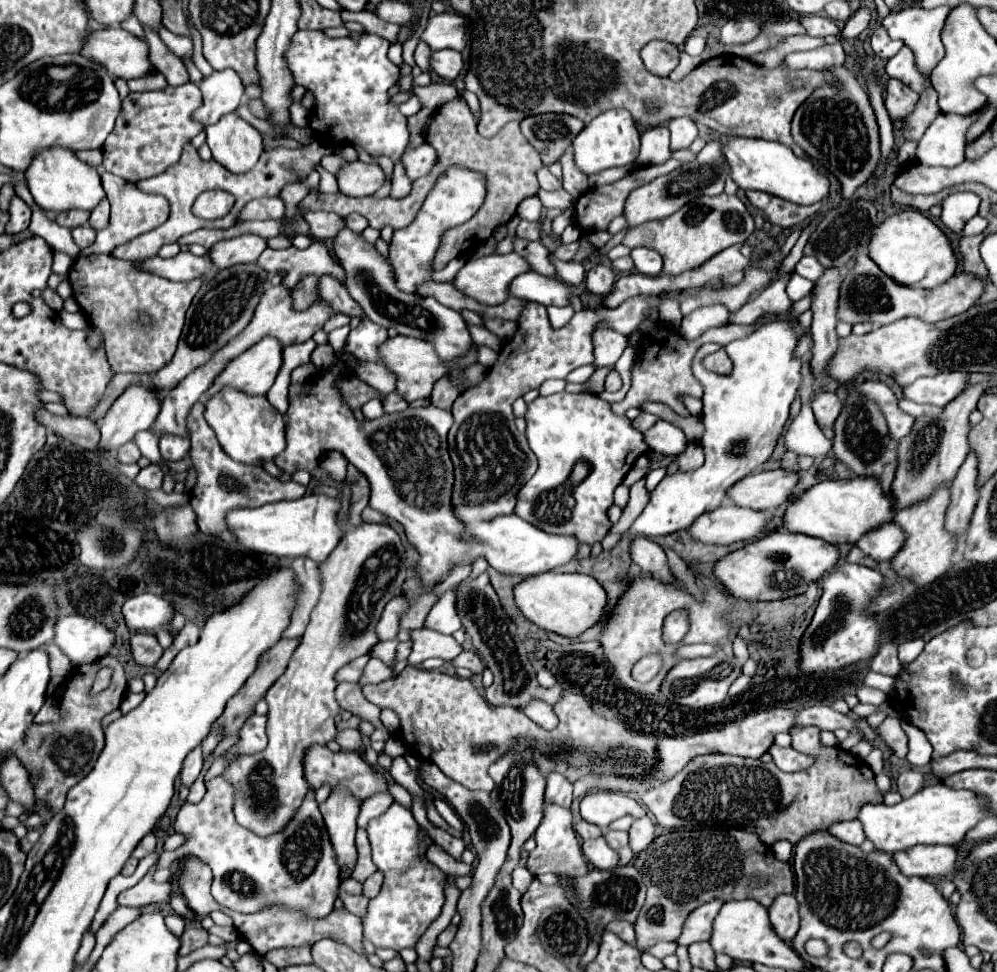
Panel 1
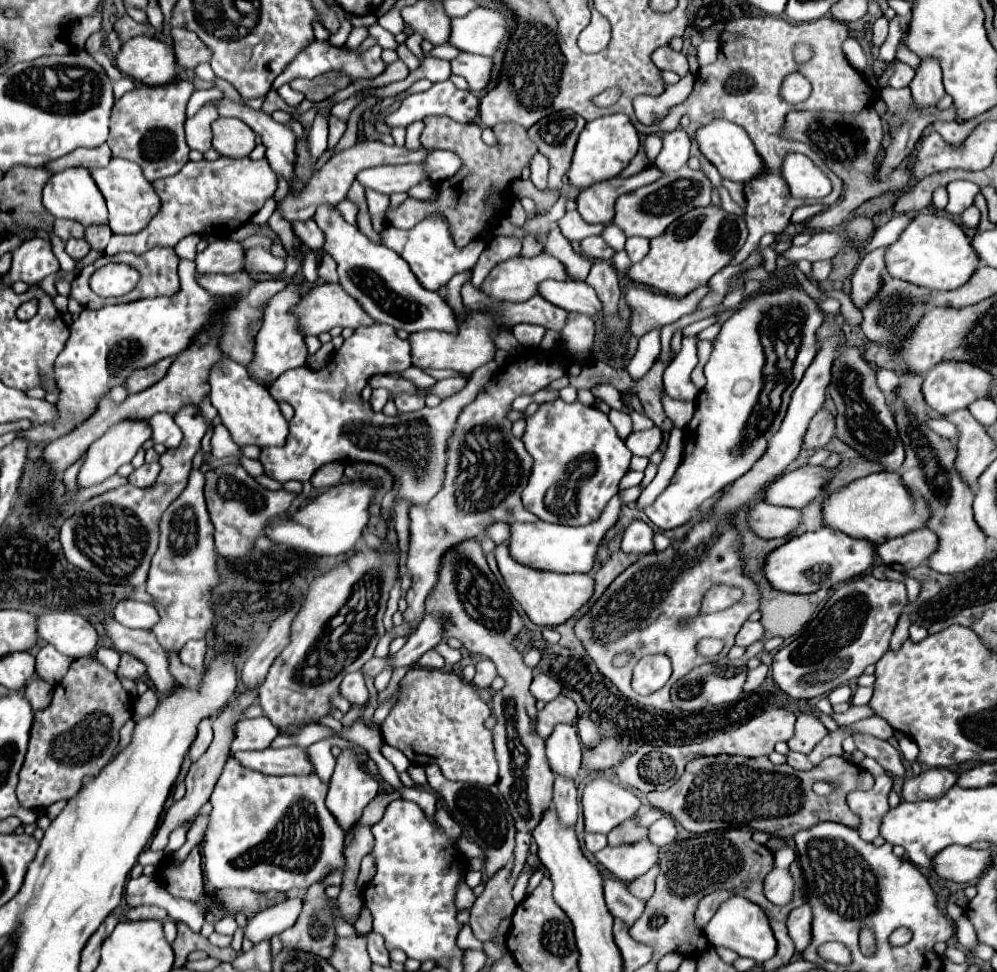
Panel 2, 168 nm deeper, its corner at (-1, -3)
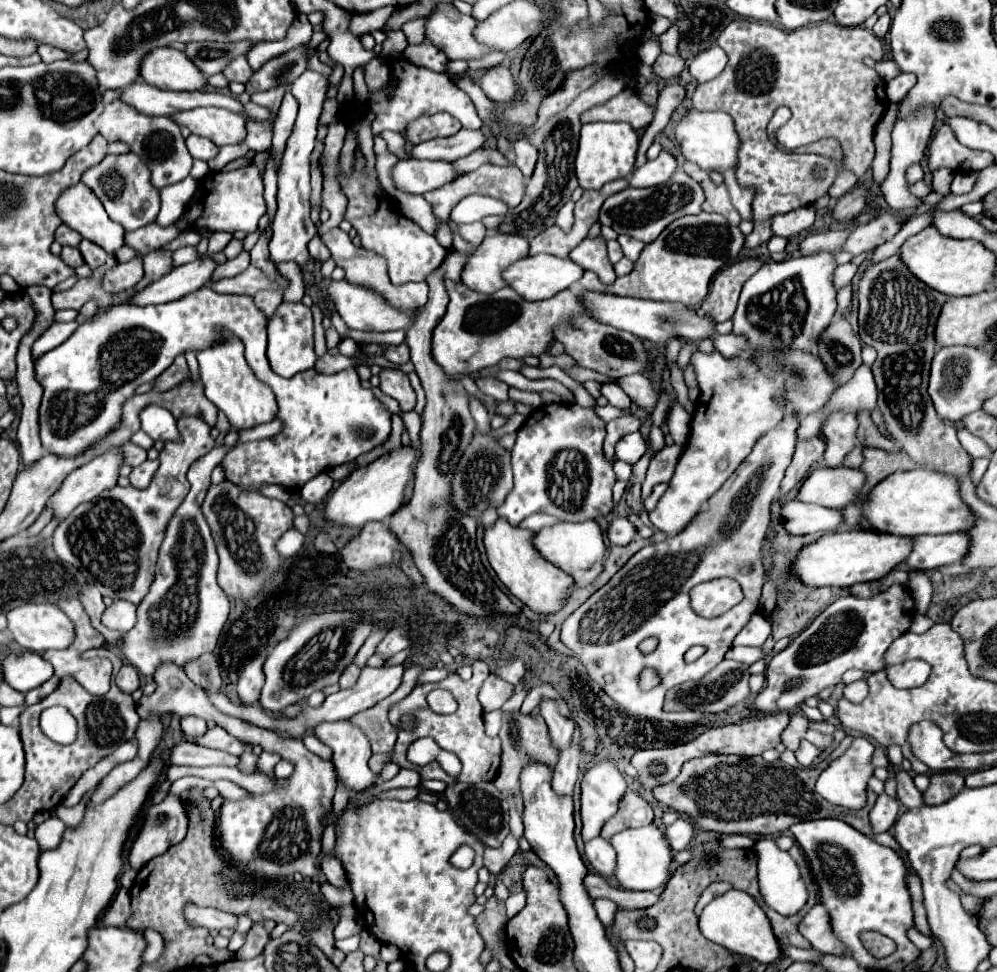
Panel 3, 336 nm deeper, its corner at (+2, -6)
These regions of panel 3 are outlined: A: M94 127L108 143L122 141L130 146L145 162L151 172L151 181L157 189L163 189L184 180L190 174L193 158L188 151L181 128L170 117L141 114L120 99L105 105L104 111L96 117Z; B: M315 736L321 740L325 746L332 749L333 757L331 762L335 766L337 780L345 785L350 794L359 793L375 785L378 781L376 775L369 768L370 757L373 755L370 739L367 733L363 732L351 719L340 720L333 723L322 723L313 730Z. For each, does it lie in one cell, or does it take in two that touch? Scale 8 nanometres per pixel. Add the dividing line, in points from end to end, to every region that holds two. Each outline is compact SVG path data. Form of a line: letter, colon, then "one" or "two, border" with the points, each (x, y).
A: one
B: one

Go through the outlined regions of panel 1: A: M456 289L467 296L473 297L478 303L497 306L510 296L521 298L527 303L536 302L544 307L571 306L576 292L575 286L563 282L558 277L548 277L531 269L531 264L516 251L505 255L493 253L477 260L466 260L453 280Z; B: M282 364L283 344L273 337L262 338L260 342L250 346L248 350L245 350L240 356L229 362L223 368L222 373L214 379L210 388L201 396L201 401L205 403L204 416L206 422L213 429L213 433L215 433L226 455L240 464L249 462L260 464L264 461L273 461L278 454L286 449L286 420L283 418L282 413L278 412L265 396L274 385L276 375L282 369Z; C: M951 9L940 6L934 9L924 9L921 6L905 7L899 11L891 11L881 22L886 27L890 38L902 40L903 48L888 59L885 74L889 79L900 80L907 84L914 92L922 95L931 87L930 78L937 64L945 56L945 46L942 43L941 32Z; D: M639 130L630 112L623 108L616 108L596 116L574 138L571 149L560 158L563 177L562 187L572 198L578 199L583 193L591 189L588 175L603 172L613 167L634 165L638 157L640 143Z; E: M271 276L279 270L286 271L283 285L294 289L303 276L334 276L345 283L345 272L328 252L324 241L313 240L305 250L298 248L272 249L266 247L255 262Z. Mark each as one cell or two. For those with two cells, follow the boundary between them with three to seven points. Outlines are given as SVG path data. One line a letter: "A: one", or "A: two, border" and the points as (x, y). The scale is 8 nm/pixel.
A: two, border (531, 269), (520, 273), (509, 284), (508, 292), (511, 295)
B: two, border (264, 395), (251, 394), (233, 386), (225, 386), (204, 402)
C: two, border (903, 45), (911, 51), (914, 67), (921, 74), (928, 76)
D: two, border (571, 149), (575, 165), (587, 175)
E: one

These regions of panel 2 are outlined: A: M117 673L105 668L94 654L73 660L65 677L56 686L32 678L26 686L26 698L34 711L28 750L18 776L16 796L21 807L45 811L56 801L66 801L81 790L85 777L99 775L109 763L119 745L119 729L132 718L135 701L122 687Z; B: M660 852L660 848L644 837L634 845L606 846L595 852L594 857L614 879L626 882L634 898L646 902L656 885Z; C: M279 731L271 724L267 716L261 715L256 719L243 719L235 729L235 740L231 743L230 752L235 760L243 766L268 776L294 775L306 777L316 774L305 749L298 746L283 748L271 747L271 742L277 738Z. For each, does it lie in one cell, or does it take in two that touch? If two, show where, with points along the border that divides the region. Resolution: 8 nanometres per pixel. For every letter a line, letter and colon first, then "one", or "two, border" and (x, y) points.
A: two, border (54, 686), (48, 705), (34, 712)
B: two, border (656, 865), (641, 874), (626, 882)
C: two, border (269, 746), (260, 750), (234, 751), (231, 753)

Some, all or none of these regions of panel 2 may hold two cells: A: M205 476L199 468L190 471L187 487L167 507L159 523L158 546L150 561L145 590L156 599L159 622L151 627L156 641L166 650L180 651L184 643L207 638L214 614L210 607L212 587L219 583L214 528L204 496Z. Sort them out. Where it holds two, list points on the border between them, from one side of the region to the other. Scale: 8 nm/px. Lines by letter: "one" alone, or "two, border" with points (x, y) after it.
A: one

